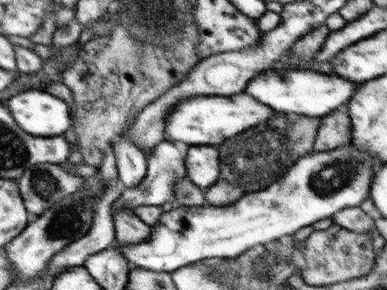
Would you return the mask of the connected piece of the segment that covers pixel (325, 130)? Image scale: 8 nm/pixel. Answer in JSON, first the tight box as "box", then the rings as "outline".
{"box":[314,106,352,151],"outline":[[[340,106],[324,115],[324,121],[320,119],[320,127],[315,138],[314,151],[330,151],[342,144],[350,143],[352,138],[352,123],[348,117],[348,107]]]}

